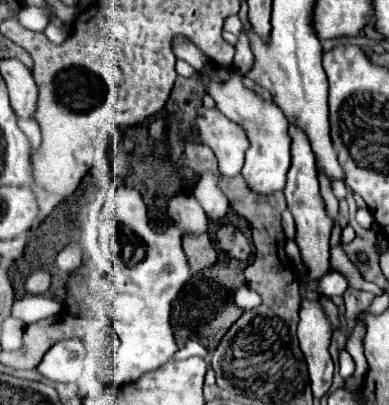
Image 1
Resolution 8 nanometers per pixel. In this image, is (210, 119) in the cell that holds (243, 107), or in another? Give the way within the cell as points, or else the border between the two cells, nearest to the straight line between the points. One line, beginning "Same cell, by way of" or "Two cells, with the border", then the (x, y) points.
Two cells, with the border (217, 109), (226, 118), (233, 120), (233, 123), (239, 124), (246, 131), (249, 148), (245, 155), (242, 170)

